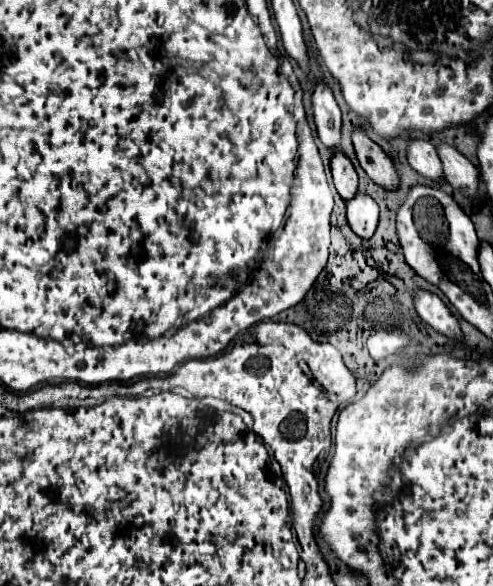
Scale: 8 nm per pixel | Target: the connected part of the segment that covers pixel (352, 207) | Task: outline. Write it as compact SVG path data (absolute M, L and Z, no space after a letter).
M357 192L351 200L345 202L345 214L351 230L357 236L365 240L373 236L379 220L379 208L371 196L367 196L365 192Z

